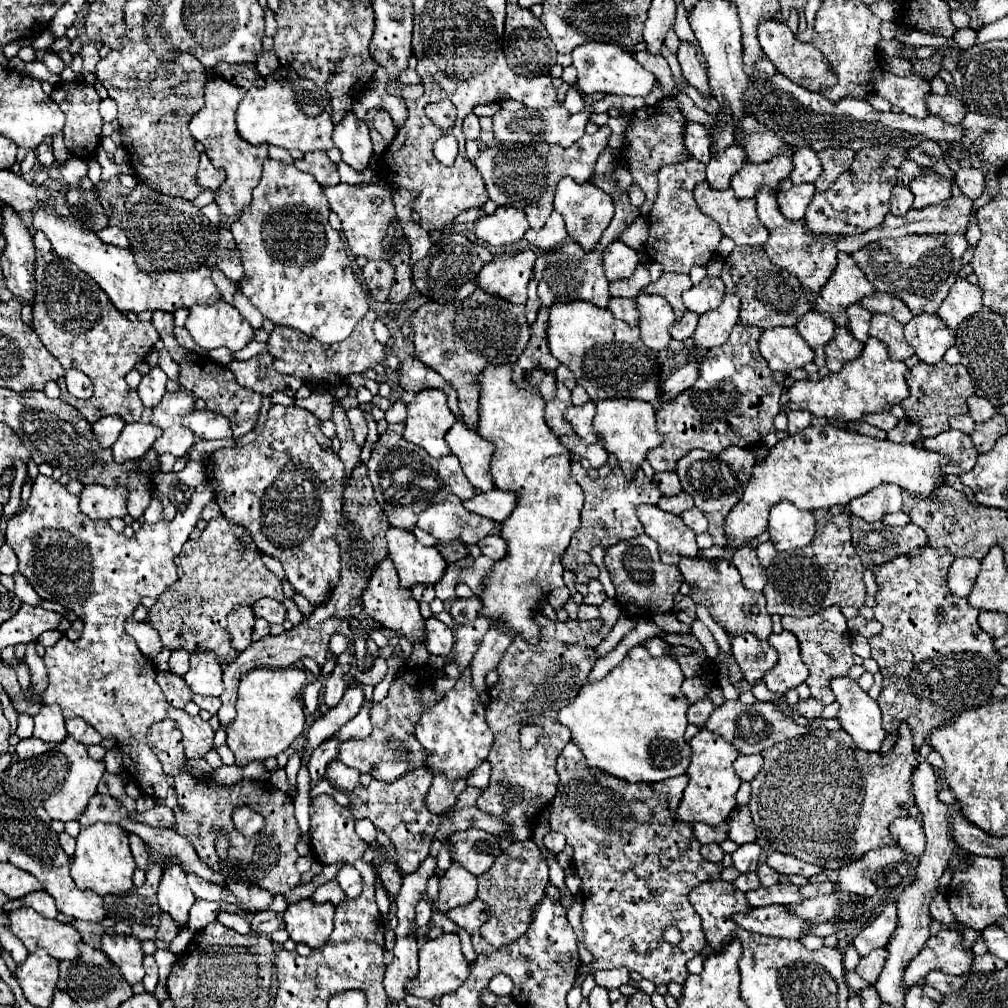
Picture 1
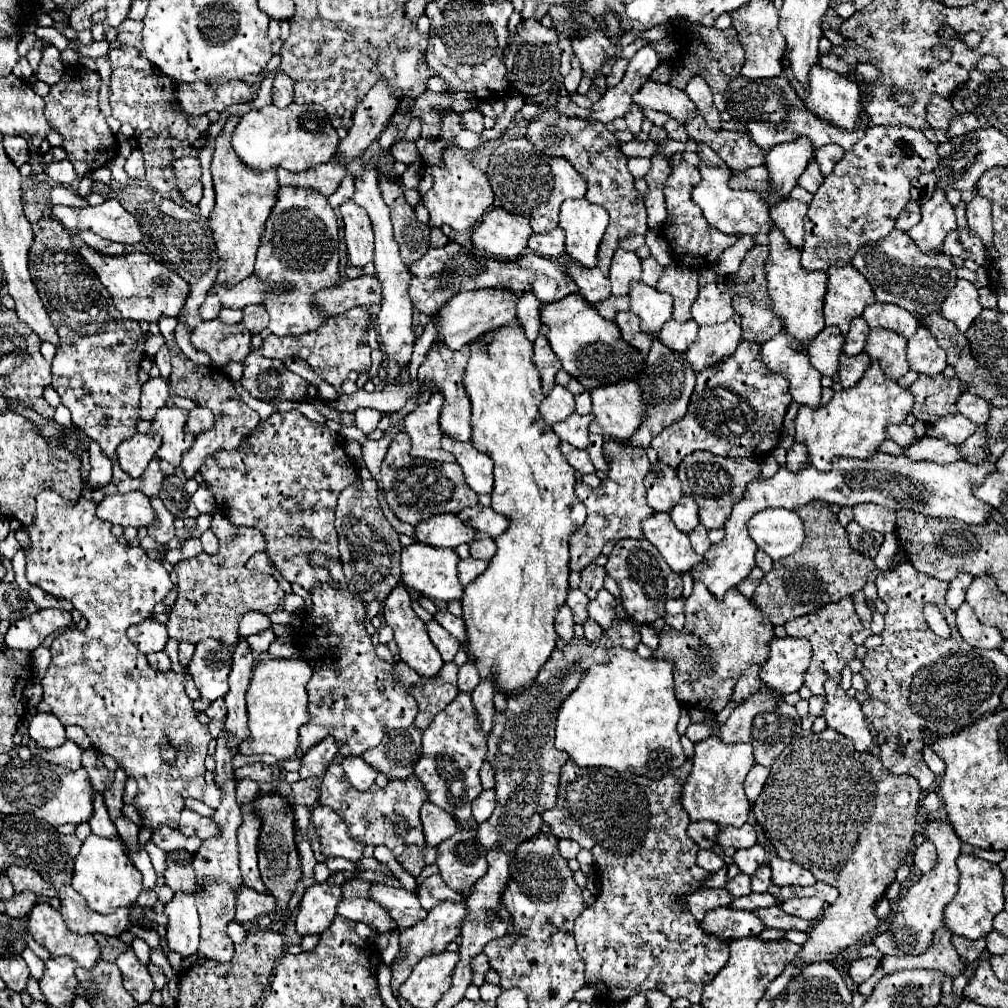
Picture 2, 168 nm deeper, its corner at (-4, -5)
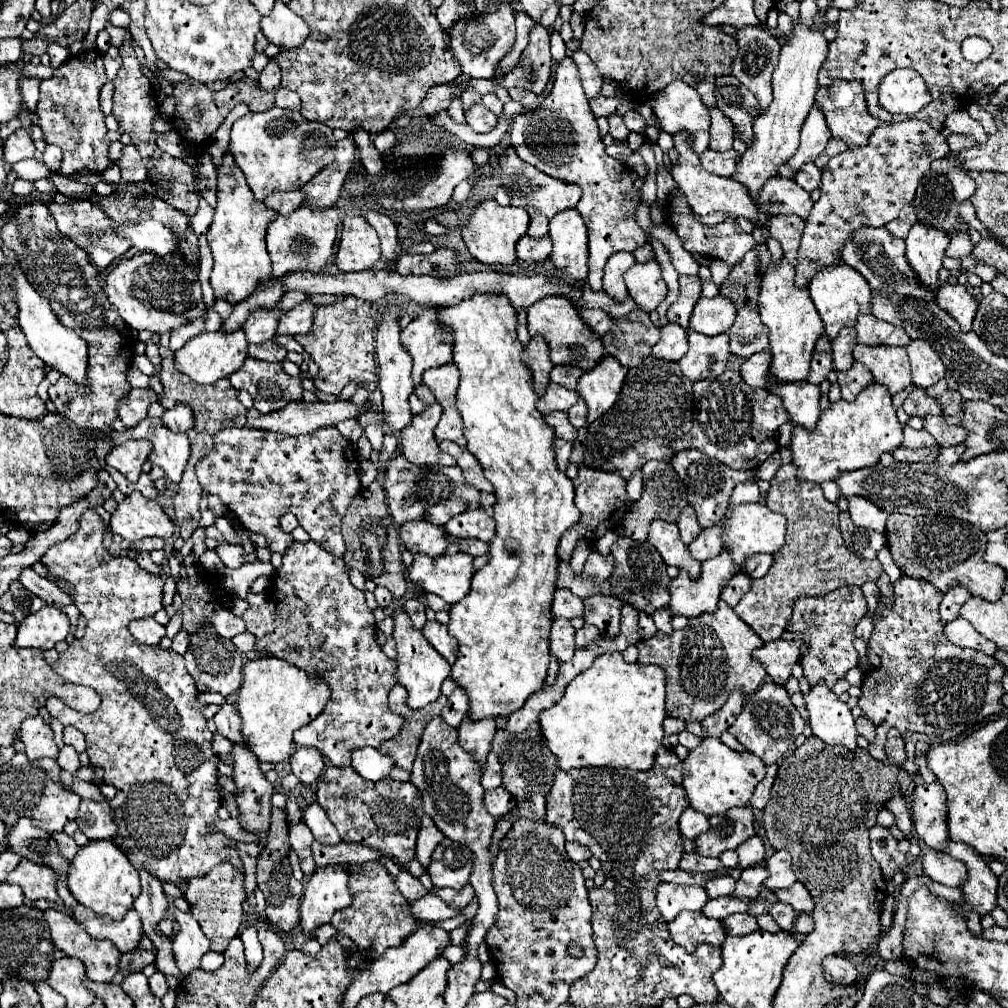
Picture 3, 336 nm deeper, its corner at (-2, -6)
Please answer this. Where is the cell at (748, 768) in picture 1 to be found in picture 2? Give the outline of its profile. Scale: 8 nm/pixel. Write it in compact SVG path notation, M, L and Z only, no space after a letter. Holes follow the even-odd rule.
M753 765L753 769L749 771L747 779L745 779L745 793L747 799L751 801L751 805L755 805L765 781L769 777L769 767L761 767L761 765Z

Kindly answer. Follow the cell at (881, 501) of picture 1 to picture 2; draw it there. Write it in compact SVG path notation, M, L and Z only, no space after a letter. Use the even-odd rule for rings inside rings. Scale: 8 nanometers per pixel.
M863 503L863 505L855 505L853 513L855 513L855 521L863 529L879 531L883 535L887 535L895 529L895 511L893 509L885 509L875 503Z

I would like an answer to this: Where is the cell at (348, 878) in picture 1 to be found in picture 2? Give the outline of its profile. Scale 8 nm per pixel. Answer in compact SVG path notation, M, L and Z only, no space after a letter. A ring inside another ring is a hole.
M373 883L369 897L373 897L373 901L377 901L381 907L385 907L391 913L391 917L399 925L399 931L415 925L417 921L421 921L427 915L427 911L421 907L417 895L411 891L405 891L405 889L387 887L383 883Z

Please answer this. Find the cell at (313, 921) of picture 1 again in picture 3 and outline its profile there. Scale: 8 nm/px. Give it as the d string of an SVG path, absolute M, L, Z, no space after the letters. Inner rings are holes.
M341 866L317 868L301 898L301 930L311 934L315 928L329 924L335 910L351 904L347 890L347 870Z

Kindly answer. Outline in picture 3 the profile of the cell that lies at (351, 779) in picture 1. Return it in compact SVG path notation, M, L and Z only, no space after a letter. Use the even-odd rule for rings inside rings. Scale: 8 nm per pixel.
M357 748L351 754L351 766L363 780L377 782L383 780L395 764L385 754L379 754L377 748Z

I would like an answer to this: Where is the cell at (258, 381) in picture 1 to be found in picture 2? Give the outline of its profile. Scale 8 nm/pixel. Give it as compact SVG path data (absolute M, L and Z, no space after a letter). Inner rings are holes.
M253 349L243 361L241 385L251 397L267 403L297 401L307 395L307 381L285 369L283 361L267 359L259 349Z

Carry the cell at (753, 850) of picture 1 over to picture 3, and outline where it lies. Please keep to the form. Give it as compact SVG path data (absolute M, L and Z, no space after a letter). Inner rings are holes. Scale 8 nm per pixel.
M753 836L753 838L749 838L747 842L739 844L735 852L737 852L737 856L739 856L739 864L729 870L729 874L731 874L735 880L738 880L739 876L741 876L741 870L761 864L761 862L763 862L763 856L765 856L765 848L763 848L763 842L761 842L759 836Z

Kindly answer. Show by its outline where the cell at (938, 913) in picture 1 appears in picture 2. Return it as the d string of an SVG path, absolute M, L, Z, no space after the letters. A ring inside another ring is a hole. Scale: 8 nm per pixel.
M955 935L953 937L953 945L955 945L955 949L957 949L957 953L959 953L963 963L973 963L979 957L979 953L985 949L985 939L971 941L971 939Z

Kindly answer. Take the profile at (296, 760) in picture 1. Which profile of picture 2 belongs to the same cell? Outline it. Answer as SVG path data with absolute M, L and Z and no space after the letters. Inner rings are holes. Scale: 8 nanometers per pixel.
M311 553L309 563L315 567L325 567L329 575L339 581L341 589L335 591L329 583L313 587L313 607L311 611L299 615L301 627L295 629L293 637L293 645L297 649L309 649L307 661L321 663L321 667L313 671L307 685L311 719L299 731L301 751L311 749L325 737L333 737L343 757L361 755L363 751L377 747L389 731L409 727L417 715L417 701L405 691L401 681L393 677L393 663L377 657L371 635L363 625L365 605L345 587L341 561L325 557L323 553ZM327 661L337 665L339 671L333 671Z

